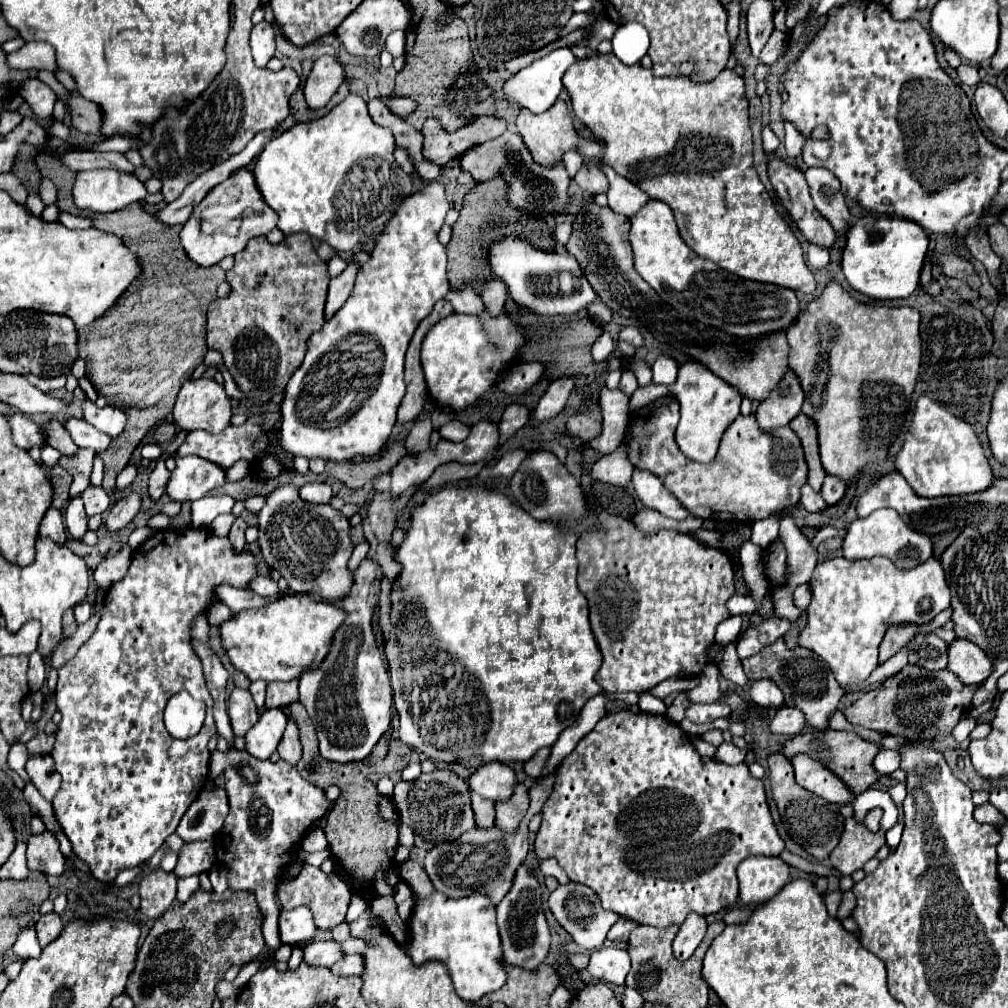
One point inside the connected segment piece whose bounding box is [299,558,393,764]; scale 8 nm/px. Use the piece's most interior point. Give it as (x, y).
(349, 700)

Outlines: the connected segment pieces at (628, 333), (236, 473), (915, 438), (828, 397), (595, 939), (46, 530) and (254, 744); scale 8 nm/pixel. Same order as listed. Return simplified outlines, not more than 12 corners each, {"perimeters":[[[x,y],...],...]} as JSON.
{"perimeters":[[[635,326],[623,328],[619,340],[633,346],[643,344],[643,336]],[[237,462],[225,470],[227,482],[249,474],[247,462]],[[927,396],[895,468],[923,498],[983,492],[973,428]],[[837,280],[787,328],[827,474],[881,464],[919,312]],[[571,882],[549,908],[581,948],[595,950],[619,918]],[[49,508],[39,536],[67,542],[63,512]],[[265,710],[245,734],[245,750],[267,760],[285,732],[287,714]]]}

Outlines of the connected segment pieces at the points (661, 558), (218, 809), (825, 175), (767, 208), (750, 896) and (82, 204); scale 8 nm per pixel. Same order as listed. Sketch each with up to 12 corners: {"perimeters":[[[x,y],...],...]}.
{"perimeters":[[[601,512],[579,588],[605,692],[701,676],[725,552]],[[205,790],[179,822],[185,842],[213,840],[229,814],[227,792]],[[809,168],[817,210],[837,232],[849,216],[841,184],[825,168]],[[569,66],[603,164],[691,250],[807,294],[753,168],[745,82]],[[747,856],[739,898],[761,904],[789,882],[781,858]],[[79,172],[79,210],[115,212],[147,196],[135,176]]]}

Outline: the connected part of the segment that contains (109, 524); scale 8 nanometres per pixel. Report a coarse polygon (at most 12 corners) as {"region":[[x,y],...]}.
{"region":[[129,494],[115,502],[107,532],[115,534],[133,520],[141,508],[141,496]]}

